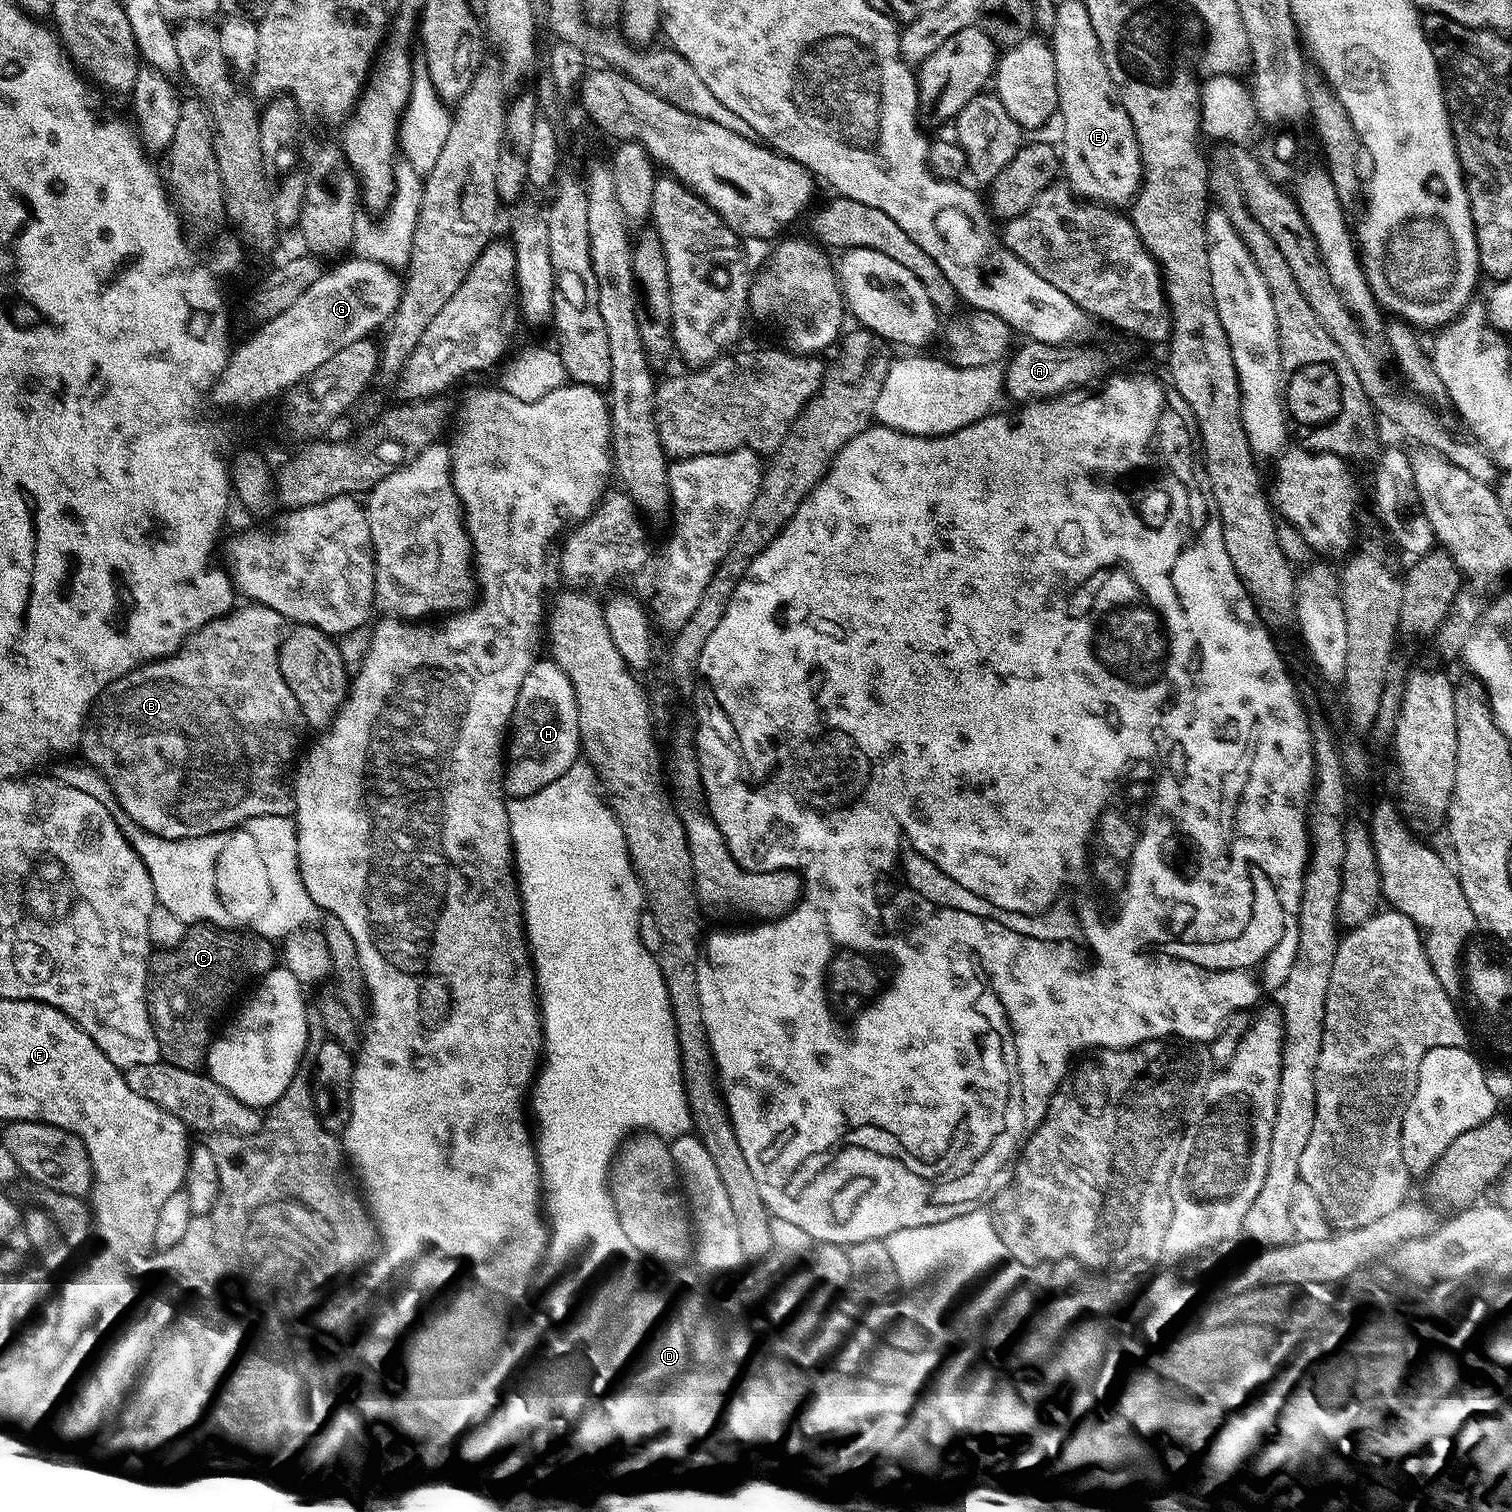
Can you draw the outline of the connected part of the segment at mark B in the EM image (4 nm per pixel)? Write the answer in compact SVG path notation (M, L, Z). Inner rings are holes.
M245 603L241 606L233 607L232 611L226 615L218 617L217 620L206 622L206 626L202 626L197 632L191 632L180 646L180 651L173 652L170 656L164 656L161 660L150 660L146 664L135 668L133 672L128 672L122 678L118 678L110 686L104 688L104 693L96 700L89 712L87 720L84 722L84 733L80 735L80 748L84 752L83 759L87 763L93 764L97 770L106 778L106 782L111 786L112 793L116 796L120 808L125 814L134 821L138 826L142 826L150 834L161 836L162 838L170 838L171 840L185 840L186 838L198 838L199 836L209 836L215 832L227 832L233 828L247 825L253 820L262 818L263 816L292 816L296 810L296 794L294 791L294 773L298 767L298 757L300 752L300 728L305 727L304 715L298 706L298 698L294 698L294 694L290 694L290 686L286 686L286 678L282 678L282 670L278 666L278 658L280 657L280 641L282 639L282 628L280 632L280 624L282 625L282 617L274 610L270 610L265 604Z

